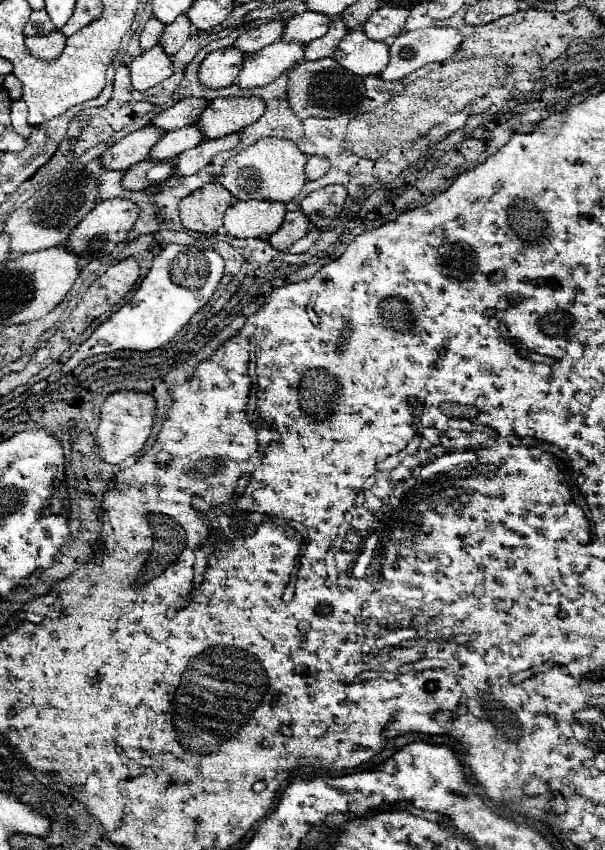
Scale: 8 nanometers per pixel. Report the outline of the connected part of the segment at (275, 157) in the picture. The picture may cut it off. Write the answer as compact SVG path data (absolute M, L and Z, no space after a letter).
M260 139L244 151L232 155L224 167L222 175L216 177L236 199L266 199L266 201L292 201L304 187L304 165L308 157L296 147L294 141L286 139Z

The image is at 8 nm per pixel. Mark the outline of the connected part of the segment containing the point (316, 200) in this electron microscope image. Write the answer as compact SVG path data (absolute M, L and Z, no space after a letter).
M328 185L310 195L306 195L300 205L304 215L312 221L314 227L326 227L332 219L338 217L346 201L346 189L342 185Z

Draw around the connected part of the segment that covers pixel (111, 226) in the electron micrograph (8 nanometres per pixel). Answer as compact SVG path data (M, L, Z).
M106 199L102 203L98 203L98 207L94 207L94 211L90 211L86 215L86 219L82 219L82 223L78 223L78 227L70 233L70 239L66 241L68 249L74 251L80 259L80 265L88 265L92 261L100 261L106 255L110 255L118 243L122 243L130 229L134 227L134 221L138 219L138 205L130 199Z

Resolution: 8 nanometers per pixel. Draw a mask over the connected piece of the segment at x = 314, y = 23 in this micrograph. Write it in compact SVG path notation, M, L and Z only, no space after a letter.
M306 11L302 15L294 15L286 23L288 25L284 29L282 39L310 43L310 41L326 35L332 19L328 15L322 15L322 13L316 13L316 11Z

